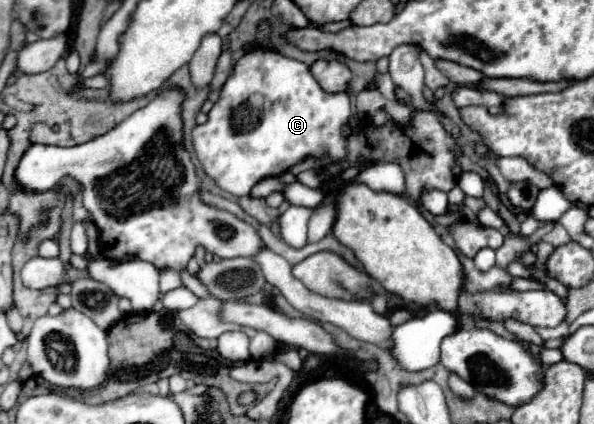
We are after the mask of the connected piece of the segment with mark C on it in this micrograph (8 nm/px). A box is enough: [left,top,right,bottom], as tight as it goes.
[192,51,352,197]

